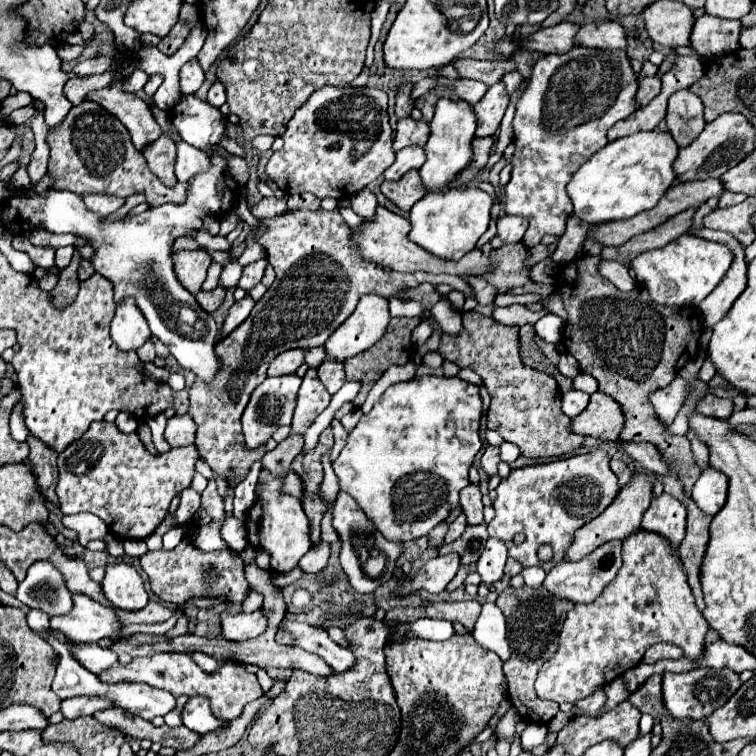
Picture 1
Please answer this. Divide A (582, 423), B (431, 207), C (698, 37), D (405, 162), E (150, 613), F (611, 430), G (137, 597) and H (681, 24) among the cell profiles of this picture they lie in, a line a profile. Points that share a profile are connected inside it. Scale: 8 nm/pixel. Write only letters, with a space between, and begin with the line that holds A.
A F
B
C
D
E
G
H

